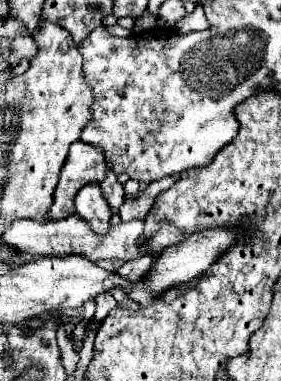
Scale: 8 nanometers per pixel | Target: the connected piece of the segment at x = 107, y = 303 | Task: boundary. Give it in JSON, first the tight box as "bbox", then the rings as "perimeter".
{"bbox":[94,293,118,323],"perimeter":[[[100,293],[100,295],[96,297],[96,315],[94,315],[94,321],[96,321],[96,323],[104,321],[104,317],[108,315],[108,311],[114,309],[116,305],[118,305],[118,303],[116,303],[116,299],[114,299],[110,293]]]}

